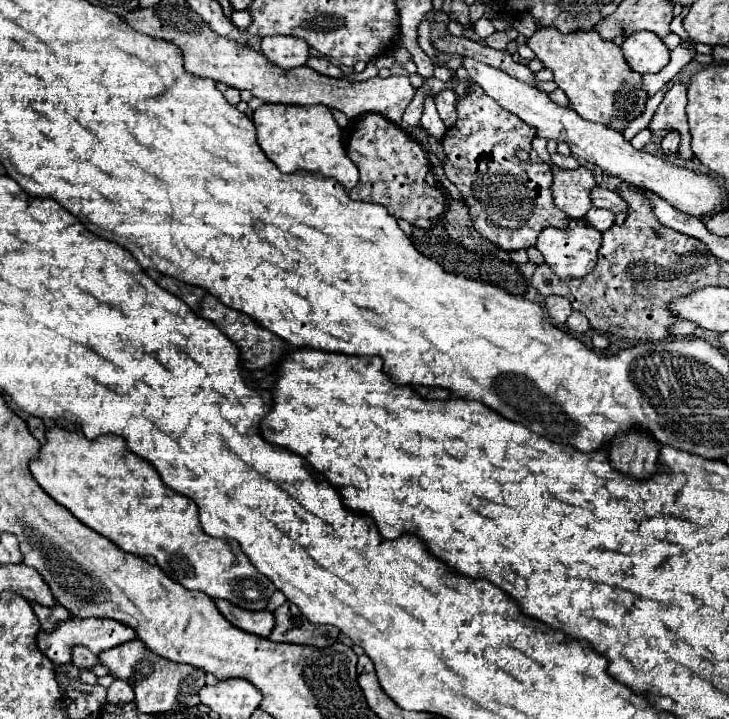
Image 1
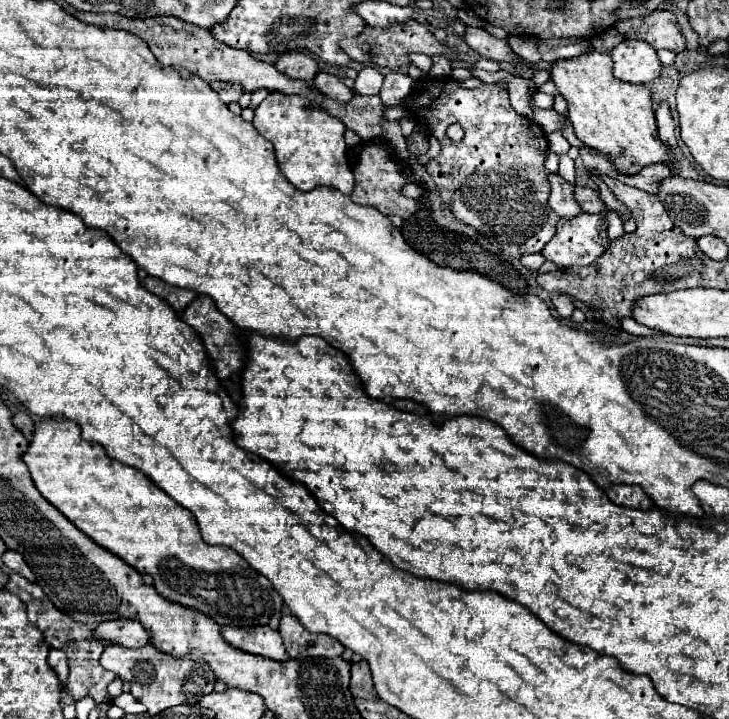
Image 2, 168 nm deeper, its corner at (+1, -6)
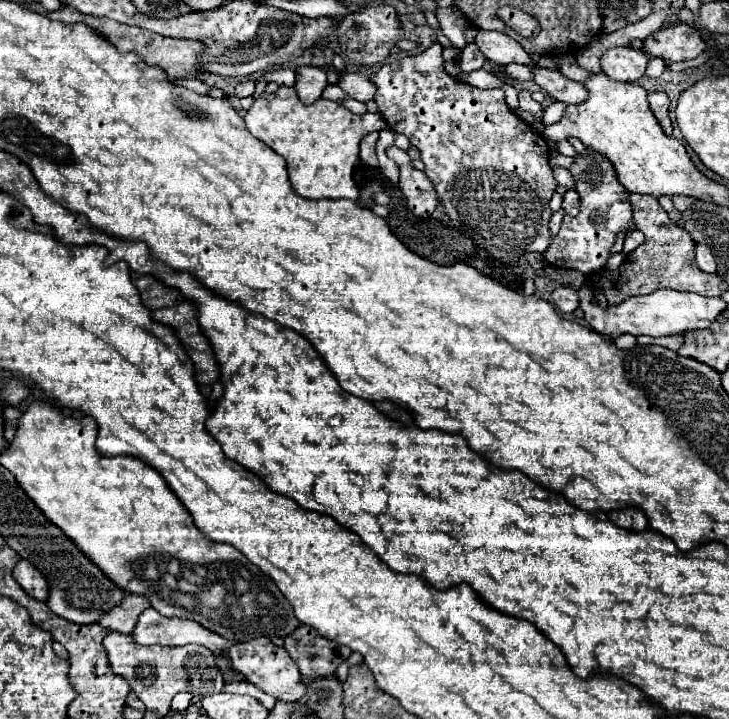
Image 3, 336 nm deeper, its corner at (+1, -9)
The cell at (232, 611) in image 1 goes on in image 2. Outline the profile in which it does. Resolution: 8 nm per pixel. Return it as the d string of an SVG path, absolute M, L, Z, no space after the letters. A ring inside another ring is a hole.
M223 626L221 634L227 644L231 644L237 650L243 650L247 654L271 658L277 662L289 660L281 634L271 630L269 626L253 626L253 628L231 628Z

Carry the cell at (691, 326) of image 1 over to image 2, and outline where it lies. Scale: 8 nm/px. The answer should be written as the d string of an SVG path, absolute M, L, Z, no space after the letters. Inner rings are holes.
M629 317L622 318L621 325L624 331L635 336L653 336L653 335L663 336L665 335L661 331L647 328L646 326L643 326L635 322L633 318L629 318Z

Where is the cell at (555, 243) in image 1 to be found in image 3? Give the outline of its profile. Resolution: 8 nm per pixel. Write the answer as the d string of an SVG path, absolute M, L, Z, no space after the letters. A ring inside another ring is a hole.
M589 149L585 155L577 155L569 171L575 179L575 189L579 191L581 197L581 211L577 217L569 217L569 215L563 217L561 229L553 237L553 243L543 253L543 257L547 263L557 267L577 269L581 273L593 273L605 267L611 255L611 247L615 243L615 235L621 229L629 229L629 227L635 229L631 221L631 207L629 201L625 199L627 189L617 181L613 165L605 157L595 155Z

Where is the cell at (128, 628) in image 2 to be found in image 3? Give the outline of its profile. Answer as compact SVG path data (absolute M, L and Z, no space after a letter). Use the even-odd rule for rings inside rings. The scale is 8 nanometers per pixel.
M153 607L145 609L139 615L139 621L131 631L131 637L135 639L137 645L145 645L145 647L197 643L197 645L205 645L213 653L227 651L233 645L233 641L221 639L221 635L213 631L205 631L205 627L201 627L199 623L193 623L189 619L163 617Z

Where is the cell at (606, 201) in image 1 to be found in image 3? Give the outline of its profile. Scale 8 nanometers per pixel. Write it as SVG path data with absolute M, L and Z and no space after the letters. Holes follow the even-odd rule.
M569 189L565 195L563 195L563 211L567 215L577 215L579 213L579 207L581 207L581 201L579 201L579 193L575 189Z

